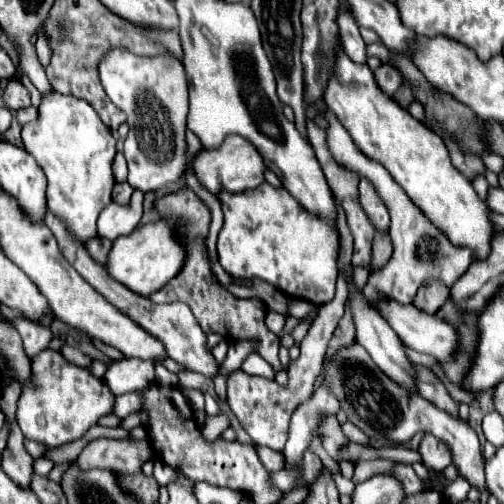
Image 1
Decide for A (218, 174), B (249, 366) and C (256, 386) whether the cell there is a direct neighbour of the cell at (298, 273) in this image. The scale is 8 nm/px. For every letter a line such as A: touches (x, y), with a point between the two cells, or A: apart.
A: touches (239, 191)
B: apart
C: touches (336, 267)

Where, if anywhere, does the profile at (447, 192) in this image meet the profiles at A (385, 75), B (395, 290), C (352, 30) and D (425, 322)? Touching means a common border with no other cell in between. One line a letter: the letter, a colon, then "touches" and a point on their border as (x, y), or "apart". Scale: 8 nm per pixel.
A: touches (379, 85)
B: touches (396, 181)
C: touches (350, 56)
D: apart

